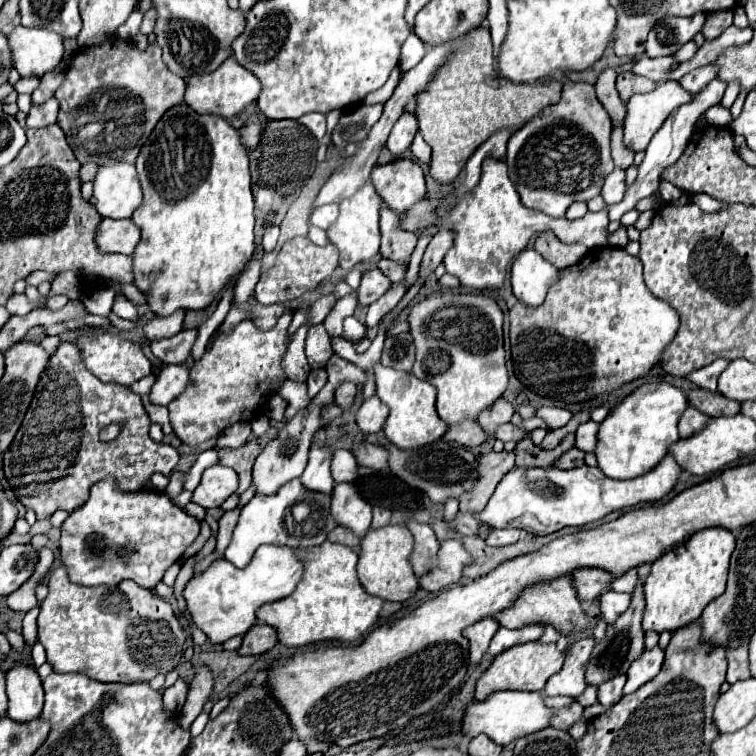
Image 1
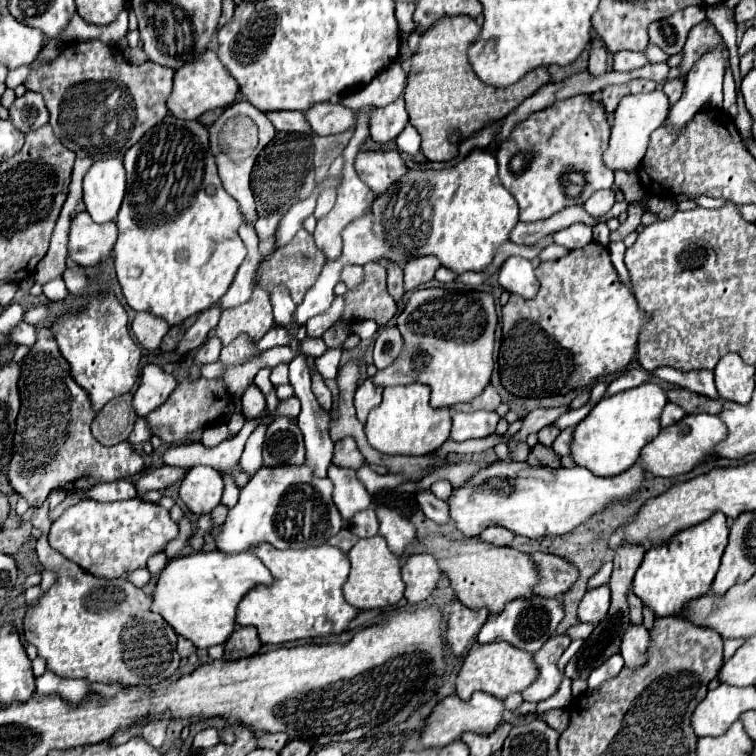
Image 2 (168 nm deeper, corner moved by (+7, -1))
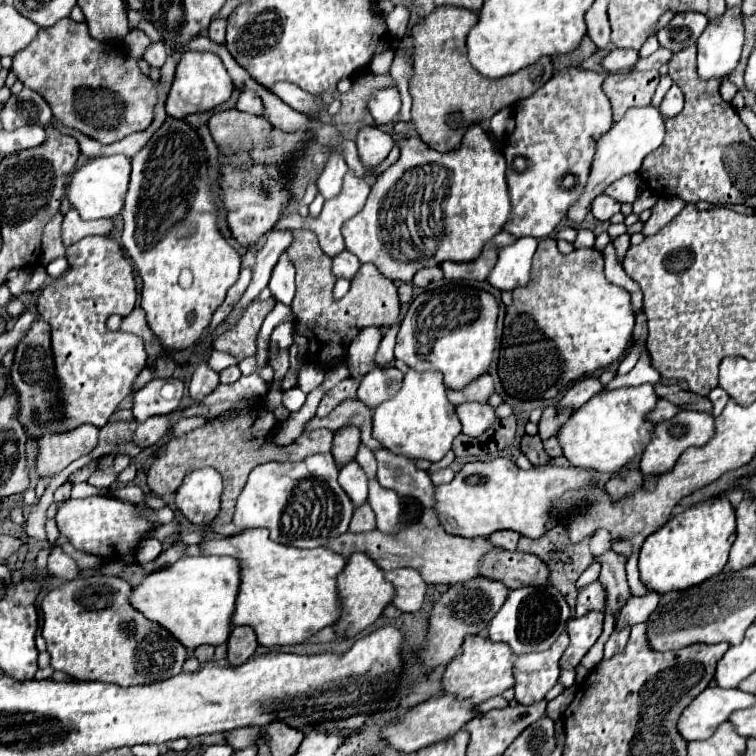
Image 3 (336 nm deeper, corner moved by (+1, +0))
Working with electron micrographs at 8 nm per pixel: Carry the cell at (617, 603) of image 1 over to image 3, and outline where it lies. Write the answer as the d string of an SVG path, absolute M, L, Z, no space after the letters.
M595 581L579 591L579 599L575 605L575 617L583 617L589 611L601 611L601 609L603 609L603 587L599 581Z

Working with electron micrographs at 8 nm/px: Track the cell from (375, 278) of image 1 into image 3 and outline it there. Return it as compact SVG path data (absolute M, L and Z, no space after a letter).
M341 251L339 255L333 257L331 261L331 271L337 275L337 277L345 277L345 279L353 279L353 275L357 273L359 269L359 259L349 253L349 251Z

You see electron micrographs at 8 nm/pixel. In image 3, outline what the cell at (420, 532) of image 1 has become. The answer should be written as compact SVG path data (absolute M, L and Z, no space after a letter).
M369 479L369 497L367 503L375 511L377 529L383 533L397 533L399 531L399 497L395 491L385 489L377 483L377 479Z

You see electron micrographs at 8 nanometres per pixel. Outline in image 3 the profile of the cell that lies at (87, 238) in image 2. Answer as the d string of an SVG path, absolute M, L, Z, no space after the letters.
M69 209L63 217L61 239L63 239L63 245L69 247L87 235L109 235L111 231L113 231L113 223L109 219L83 221L75 209Z

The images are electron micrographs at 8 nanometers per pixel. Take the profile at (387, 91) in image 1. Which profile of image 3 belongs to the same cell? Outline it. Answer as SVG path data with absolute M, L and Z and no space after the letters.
M347 173L343 179L341 193L335 195L335 199L325 201L319 217L301 219L299 227L313 231L319 239L323 253L329 257L335 257L345 249L341 225L363 207L369 191L371 187L365 179L359 179L353 173Z

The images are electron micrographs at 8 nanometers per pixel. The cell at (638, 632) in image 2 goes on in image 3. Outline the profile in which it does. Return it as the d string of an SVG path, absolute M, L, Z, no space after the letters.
M647 591L641 597L631 597L625 607L621 609L621 617L619 617L619 627L633 627L637 623L645 623L647 617L655 611L659 603L659 593L655 591Z

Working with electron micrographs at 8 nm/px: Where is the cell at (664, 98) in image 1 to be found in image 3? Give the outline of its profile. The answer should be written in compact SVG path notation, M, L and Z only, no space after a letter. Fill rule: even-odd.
M651 105L639 107L639 109L629 109L625 113L625 117L621 121L613 123L613 127L599 139L587 187L585 187L583 195L579 197L579 203L573 203L571 211L567 211L567 219L577 225L583 223L593 199L599 197L603 189L607 189L613 181L621 179L623 175L637 173L641 167L641 161L663 143L663 137L665 137L665 119L659 113L659 109L655 109ZM593 191L599 191L599 193L593 193Z

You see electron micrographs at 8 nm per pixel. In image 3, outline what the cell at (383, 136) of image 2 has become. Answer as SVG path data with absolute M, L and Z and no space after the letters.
M385 87L385 89L373 91L367 103L367 109L373 115L375 123L395 121L401 111L401 97L397 87Z

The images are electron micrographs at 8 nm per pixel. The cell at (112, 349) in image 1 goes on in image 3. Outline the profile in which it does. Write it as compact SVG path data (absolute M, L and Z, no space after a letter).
M109 235L87 237L67 249L67 261L69 271L57 279L51 279L37 297L37 311L41 319L51 325L51 351L55 359L55 375L61 389L61 421L57 425L63 431L71 431L83 423L103 427L109 421L111 413L119 407L119 403L131 393L131 385L147 361L143 339L123 331L111 331L107 327L107 319L111 315L129 315L137 299L133 267L125 257L119 241L111 239Z

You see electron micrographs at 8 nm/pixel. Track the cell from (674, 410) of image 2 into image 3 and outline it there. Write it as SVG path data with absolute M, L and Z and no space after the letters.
M659 399L657 407L653 407L653 411L651 411L651 415L647 419L651 419L651 423L661 423L661 421L671 419L677 411L679 411L677 405L673 405L673 403L665 401L665 399Z

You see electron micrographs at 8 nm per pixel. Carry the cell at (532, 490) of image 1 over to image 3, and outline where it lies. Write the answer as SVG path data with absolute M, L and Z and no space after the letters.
M499 457L493 461L473 461L453 477L451 483L435 487L435 513L443 529L459 537L483 537L487 539L495 531L511 529L523 537L537 539L547 531L547 511L551 503L569 489L581 489L591 483L599 483L601 475L579 467L533 467L529 471L519 469L513 461Z

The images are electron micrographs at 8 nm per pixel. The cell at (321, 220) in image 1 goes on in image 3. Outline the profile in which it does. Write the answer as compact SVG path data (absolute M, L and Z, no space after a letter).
M337 149L337 151L331 155L331 159L327 161L327 165L325 165L325 169L323 169L323 173L321 173L319 181L317 181L319 193L321 193L325 199L335 197L335 195L341 191L343 175L345 175L347 171L349 171L349 167L347 167L347 163L345 163L341 151Z

